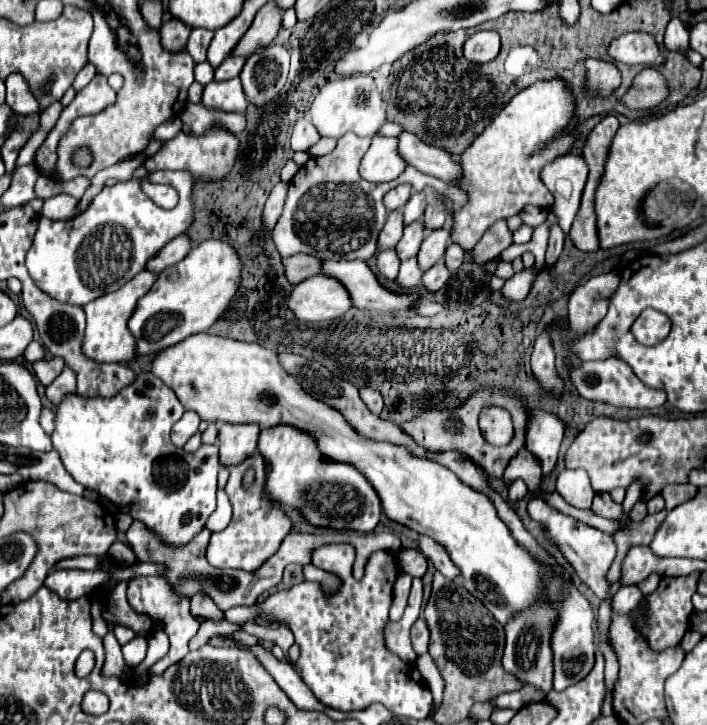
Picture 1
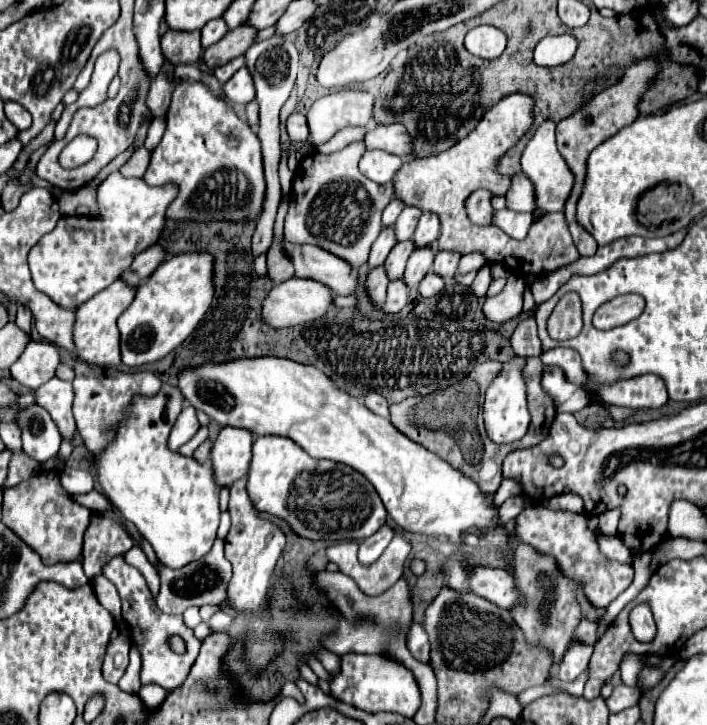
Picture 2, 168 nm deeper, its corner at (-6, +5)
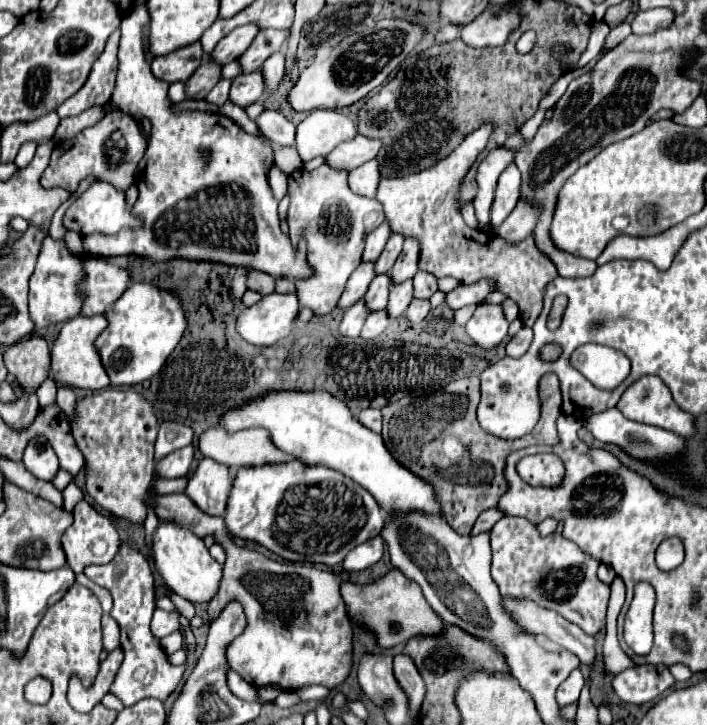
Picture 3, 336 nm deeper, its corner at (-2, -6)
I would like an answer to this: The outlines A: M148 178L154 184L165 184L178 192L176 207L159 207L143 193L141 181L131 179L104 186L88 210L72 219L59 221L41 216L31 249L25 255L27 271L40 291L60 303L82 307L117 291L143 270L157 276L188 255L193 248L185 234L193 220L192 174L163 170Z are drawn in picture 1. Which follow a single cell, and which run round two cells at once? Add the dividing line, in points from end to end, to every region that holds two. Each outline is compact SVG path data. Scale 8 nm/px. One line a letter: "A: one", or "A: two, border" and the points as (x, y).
A: two, border (184, 234), (178, 234), (163, 246), (145, 264), (145, 269)

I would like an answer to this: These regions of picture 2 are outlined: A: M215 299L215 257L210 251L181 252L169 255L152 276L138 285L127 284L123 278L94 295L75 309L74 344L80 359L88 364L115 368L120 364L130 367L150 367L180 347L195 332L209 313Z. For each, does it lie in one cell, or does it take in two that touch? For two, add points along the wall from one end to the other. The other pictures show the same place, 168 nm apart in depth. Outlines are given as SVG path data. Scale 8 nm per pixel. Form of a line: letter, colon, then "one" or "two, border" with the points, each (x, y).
A: two, border (137, 285), (133, 300), (121, 312), (116, 321), (119, 329), (119, 347), (122, 363)

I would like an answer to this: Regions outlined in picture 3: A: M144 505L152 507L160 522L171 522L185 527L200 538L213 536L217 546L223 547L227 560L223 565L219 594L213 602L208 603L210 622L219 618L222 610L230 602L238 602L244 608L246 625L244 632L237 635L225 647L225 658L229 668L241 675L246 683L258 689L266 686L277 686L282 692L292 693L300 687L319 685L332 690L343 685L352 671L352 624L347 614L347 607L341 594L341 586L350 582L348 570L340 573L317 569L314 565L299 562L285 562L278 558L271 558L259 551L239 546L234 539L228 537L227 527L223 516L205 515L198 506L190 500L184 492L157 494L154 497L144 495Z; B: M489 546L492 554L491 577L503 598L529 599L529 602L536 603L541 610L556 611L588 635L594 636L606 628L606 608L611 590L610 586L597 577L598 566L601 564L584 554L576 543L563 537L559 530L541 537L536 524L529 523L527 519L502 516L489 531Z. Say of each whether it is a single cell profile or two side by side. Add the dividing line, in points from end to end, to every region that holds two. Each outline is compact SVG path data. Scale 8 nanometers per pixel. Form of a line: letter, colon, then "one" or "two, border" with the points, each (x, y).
A: one
B: one

